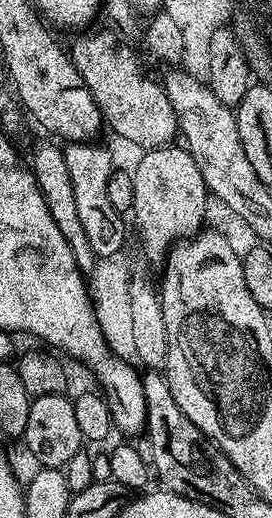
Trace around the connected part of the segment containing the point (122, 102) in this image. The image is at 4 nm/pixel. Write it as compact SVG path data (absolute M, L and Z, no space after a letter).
M86 32L84 35L81 35L86 35L86 37L79 38L78 41L74 43L73 49L71 45L71 56L73 59L73 66L76 67L76 69L79 71L79 75L83 79L83 83L91 91L91 95L99 107L99 111L101 112L104 124L108 126L108 128L110 125L110 127L113 128L114 131L117 132L123 140L130 141L130 143L133 145L138 145L138 150L141 151L148 151L150 149L162 149L165 145L174 144L175 138L179 133L177 128L177 112L175 111L175 107L171 107L171 99L167 99L167 91L165 90L164 84L162 84L160 80L152 81L152 79L149 78L147 74L145 74L145 69L143 66L141 66L141 61L139 58L137 58L136 51L133 50L127 42L120 41L120 39L117 38L113 33L88 33L89 32Z

